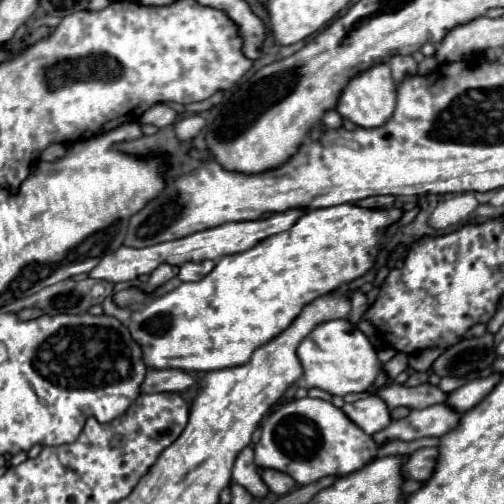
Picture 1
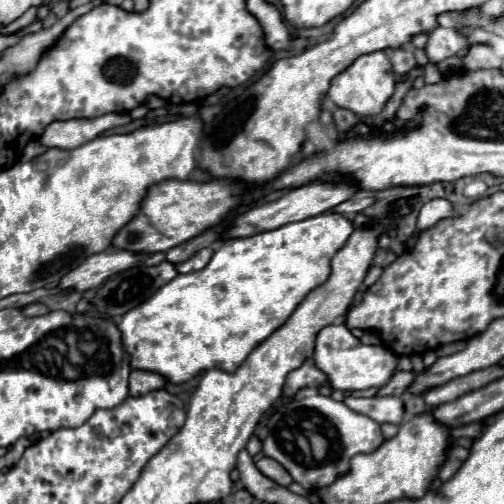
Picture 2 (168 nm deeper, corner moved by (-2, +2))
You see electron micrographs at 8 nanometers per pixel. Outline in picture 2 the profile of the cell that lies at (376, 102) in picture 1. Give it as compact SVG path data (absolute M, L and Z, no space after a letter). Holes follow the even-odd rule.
M375 51L357 57L345 71L341 71L327 91L329 99L343 109L351 109L359 117L375 117L383 111L387 99L395 91L395 73L391 69L391 61L387 59L385 51Z

